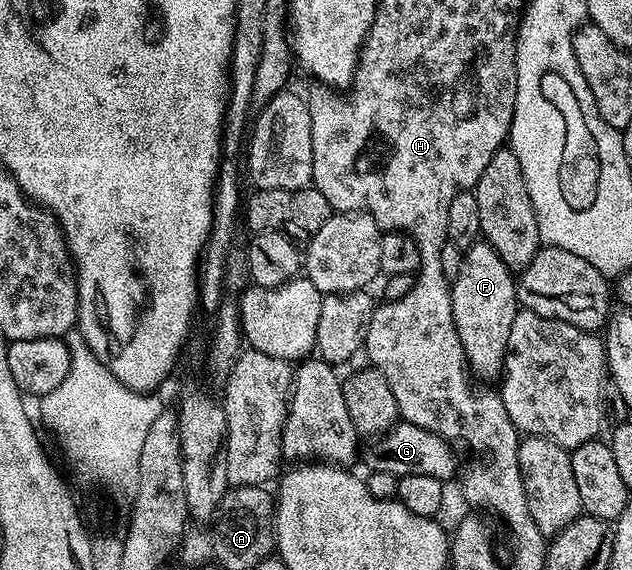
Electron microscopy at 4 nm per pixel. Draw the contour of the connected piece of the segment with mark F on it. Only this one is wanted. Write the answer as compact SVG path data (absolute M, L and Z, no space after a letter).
M477 242L464 249L462 267L451 281L452 313L458 338L462 338L464 353L473 377L492 382L504 371L504 355L510 342L510 326L518 311L517 277L512 269L498 258L494 246Z

